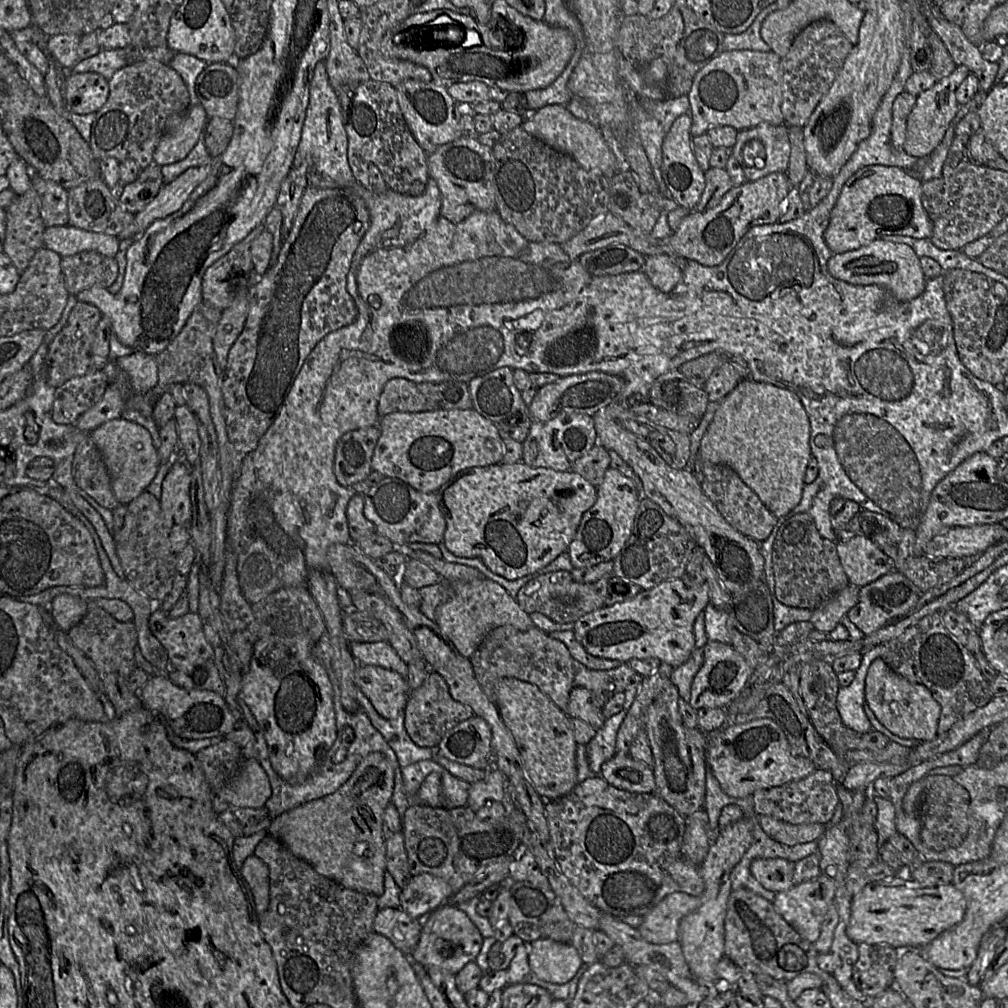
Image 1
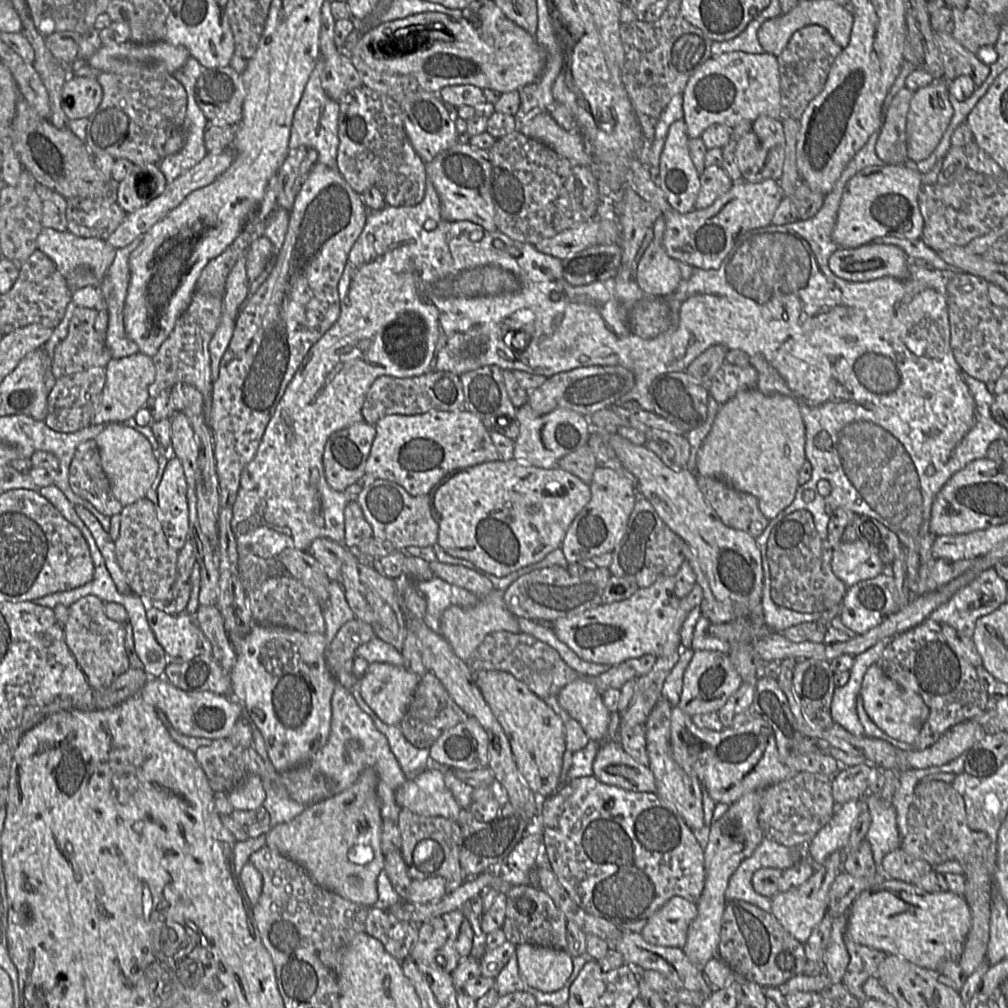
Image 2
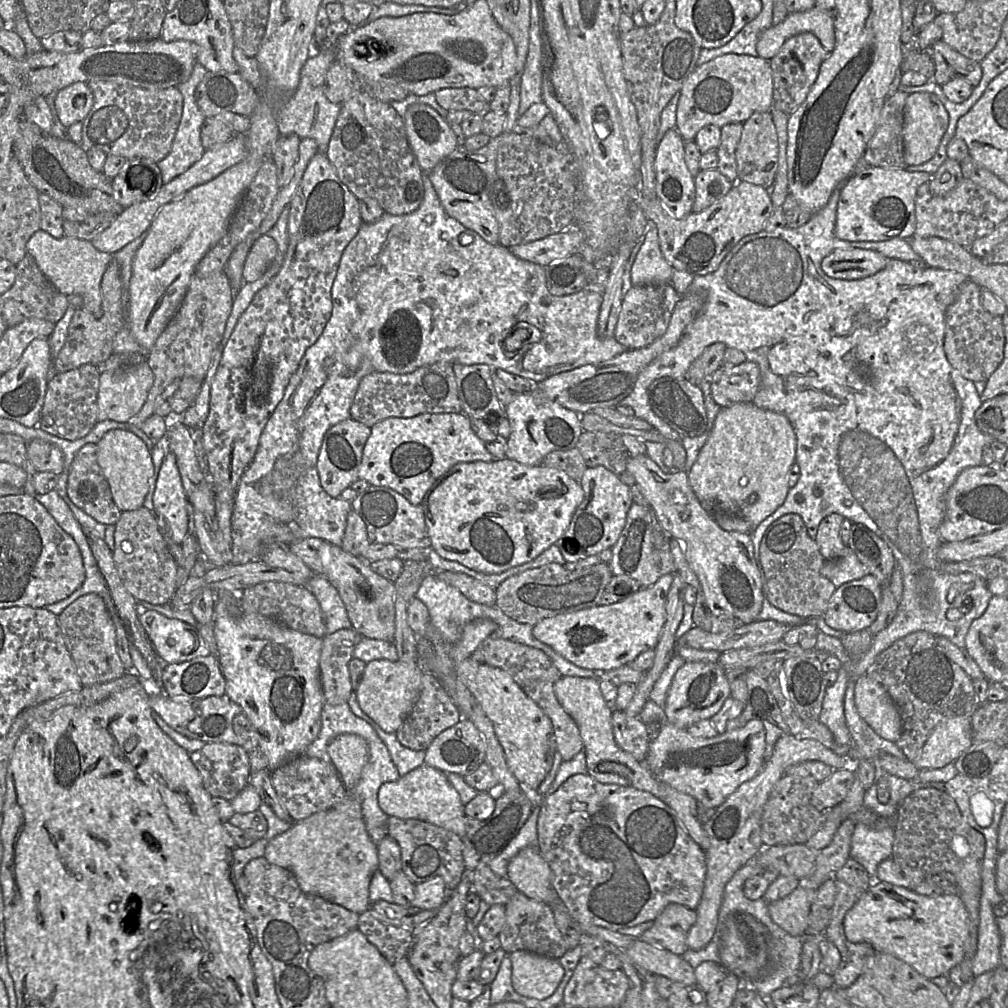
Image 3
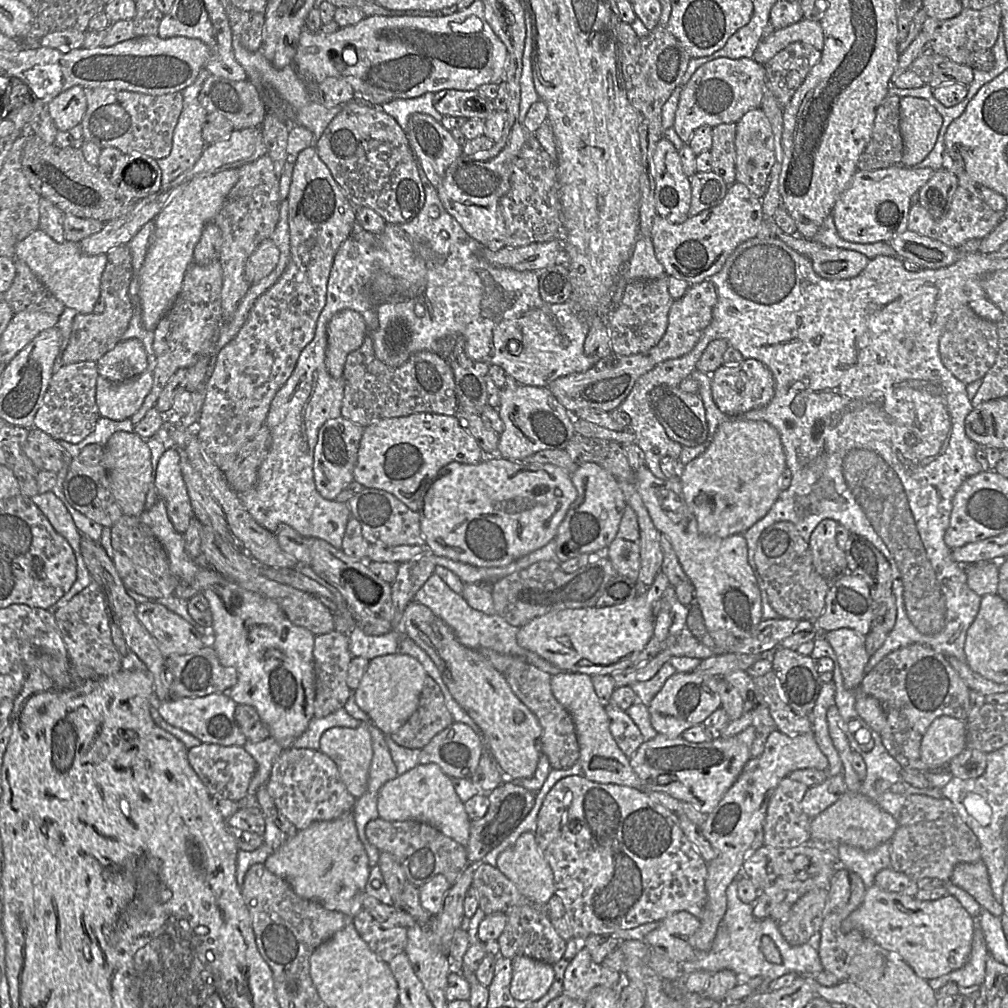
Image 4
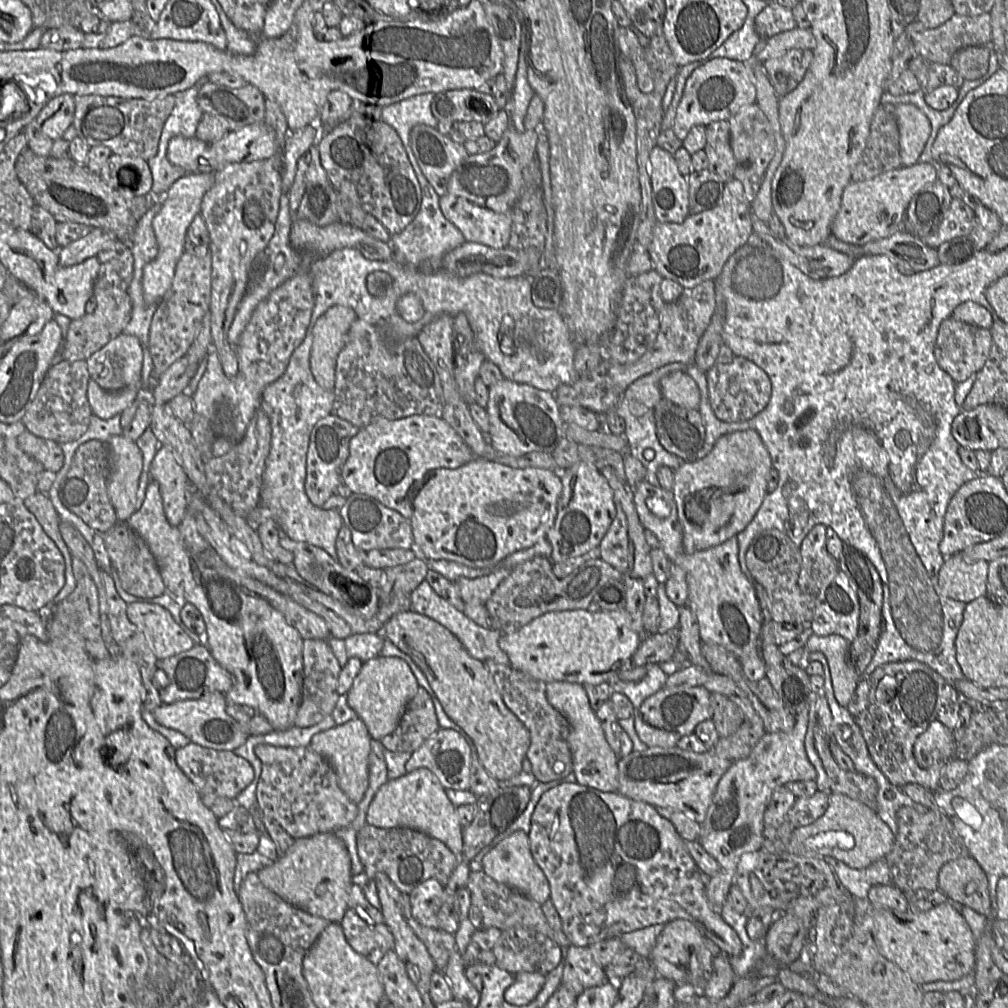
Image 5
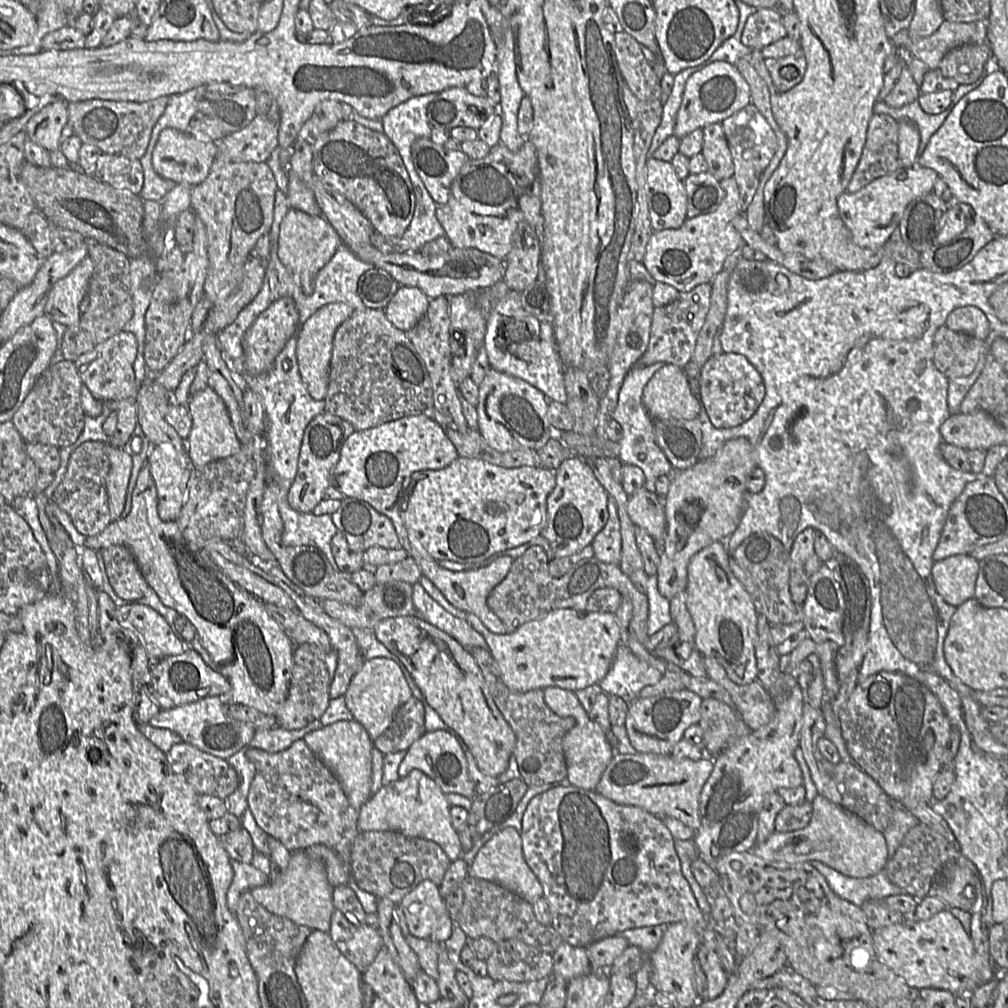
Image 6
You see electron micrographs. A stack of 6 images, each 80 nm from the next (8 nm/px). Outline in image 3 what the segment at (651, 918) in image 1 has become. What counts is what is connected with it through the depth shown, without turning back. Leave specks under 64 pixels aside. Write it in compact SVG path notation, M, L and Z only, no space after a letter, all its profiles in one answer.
M672 903L666 906L662 913L653 921L650 929L646 930L640 939L648 944L668 950L676 955L683 956L688 950L687 935L697 920L696 910L691 910L681 904Z

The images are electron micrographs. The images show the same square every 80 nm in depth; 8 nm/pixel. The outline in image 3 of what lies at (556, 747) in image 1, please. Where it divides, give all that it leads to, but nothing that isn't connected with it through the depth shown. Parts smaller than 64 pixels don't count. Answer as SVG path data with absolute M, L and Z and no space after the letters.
M470 657L457 662L455 672L492 722L511 773L521 787L526 790L537 789L549 773L555 753L550 718L506 671L477 662Z

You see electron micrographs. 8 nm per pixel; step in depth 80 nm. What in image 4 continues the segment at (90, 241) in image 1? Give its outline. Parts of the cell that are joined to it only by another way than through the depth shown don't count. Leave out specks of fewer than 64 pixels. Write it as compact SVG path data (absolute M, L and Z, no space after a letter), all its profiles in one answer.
M37 229L16 245L15 260L17 259L25 262L66 308L75 309L80 314L94 313L94 306L100 298L100 279L107 262L106 254L85 255L79 243L57 243Z

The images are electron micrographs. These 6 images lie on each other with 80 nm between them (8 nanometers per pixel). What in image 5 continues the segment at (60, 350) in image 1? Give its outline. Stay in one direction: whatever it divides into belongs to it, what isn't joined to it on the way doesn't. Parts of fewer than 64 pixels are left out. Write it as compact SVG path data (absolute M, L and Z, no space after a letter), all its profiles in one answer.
M118 240L104 246L96 257L99 260L99 271L93 286L96 308L81 318L71 320L62 358L69 361L87 360L109 341L123 333L132 316L132 302L128 288L133 275L133 256L130 245Z

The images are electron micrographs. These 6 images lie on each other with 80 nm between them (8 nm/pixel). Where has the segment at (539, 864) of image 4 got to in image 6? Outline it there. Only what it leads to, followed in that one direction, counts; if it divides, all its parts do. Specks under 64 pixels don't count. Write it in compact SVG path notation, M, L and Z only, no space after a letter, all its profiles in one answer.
M512 827L501 829L481 847L469 865L468 875L495 882L530 903L543 897L543 888L524 859L521 835Z

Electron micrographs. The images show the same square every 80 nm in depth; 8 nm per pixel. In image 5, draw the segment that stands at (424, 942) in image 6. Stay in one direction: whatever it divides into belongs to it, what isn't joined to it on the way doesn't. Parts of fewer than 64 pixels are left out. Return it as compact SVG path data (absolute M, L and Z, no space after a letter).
M402 893L402 912L405 920L427 947L435 962L436 971L443 971L451 953L456 949L454 934L418 923L412 916L410 897L406 893Z

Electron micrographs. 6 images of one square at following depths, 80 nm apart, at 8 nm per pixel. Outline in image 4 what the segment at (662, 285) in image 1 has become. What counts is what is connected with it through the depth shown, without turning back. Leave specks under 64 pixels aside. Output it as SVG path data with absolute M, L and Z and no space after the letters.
M650 236L637 239L631 257L626 263L626 278L633 280L656 279L668 276L663 265L658 261Z

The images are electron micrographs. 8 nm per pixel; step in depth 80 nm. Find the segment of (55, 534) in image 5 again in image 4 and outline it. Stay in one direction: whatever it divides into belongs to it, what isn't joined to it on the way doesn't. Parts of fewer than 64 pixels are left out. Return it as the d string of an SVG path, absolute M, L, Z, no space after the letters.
M52 491L38 493L30 498L46 516L56 532L69 542L74 554L81 555L77 543L81 543L82 535L64 503Z

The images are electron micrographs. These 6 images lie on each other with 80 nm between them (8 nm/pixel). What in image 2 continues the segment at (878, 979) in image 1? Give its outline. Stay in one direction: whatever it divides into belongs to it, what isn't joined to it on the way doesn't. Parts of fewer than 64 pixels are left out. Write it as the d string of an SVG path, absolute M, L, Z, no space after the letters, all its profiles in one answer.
M846 933L844 934L844 943L850 961L841 983L851 995L863 1002L868 999L863 992L863 985L868 978L875 977L879 965L887 957L887 954L855 943Z

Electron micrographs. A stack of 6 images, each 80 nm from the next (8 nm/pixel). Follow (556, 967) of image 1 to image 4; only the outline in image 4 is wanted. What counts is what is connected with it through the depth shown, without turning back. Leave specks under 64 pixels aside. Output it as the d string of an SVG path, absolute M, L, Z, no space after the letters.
M526 956L512 959L511 996L519 1001L543 997L555 979L553 966Z

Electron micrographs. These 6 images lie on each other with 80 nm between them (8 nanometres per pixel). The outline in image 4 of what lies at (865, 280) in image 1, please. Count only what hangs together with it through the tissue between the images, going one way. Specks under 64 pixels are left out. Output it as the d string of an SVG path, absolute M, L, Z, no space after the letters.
M772 224L771 229L775 237L809 258L814 271L825 279L853 278L865 269L870 260L856 251L827 247L798 234L785 234L777 224Z

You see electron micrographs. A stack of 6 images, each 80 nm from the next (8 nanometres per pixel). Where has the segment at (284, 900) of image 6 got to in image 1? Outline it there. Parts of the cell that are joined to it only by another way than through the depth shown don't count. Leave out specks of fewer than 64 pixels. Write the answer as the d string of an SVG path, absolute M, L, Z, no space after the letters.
M371 752L357 766L351 777L334 793L304 803L272 819L272 822L267 829L268 835L281 842L294 856L308 862L318 874L334 880L345 888L380 897L384 892L384 873L386 871L386 839L384 838L382 831L383 814L387 805L391 802L394 788L394 777L394 769L387 758L380 752Z

